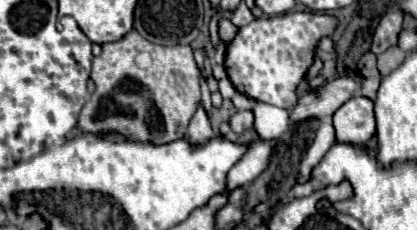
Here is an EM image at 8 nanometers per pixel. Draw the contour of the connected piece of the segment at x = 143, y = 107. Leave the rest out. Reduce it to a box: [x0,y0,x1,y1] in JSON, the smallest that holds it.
[78,30,200,144]

